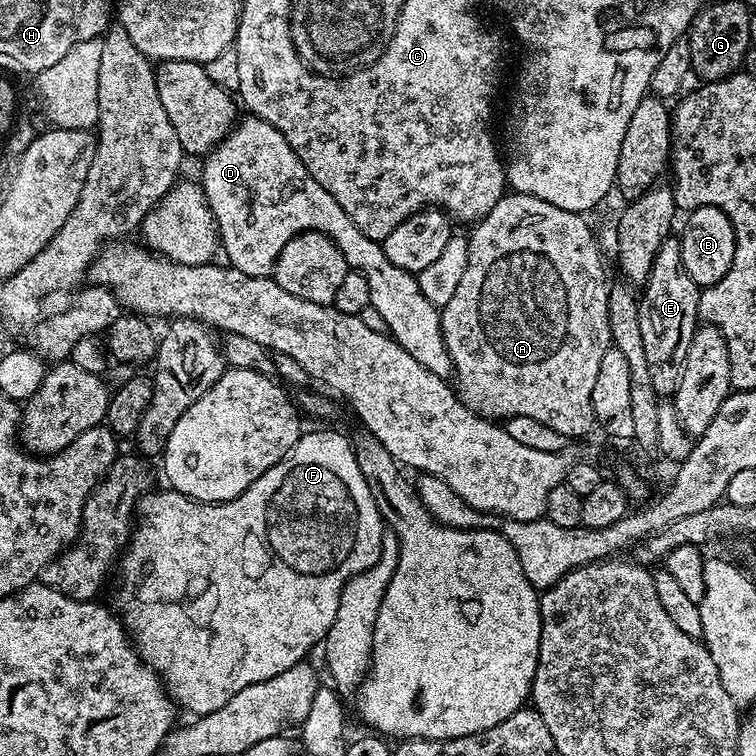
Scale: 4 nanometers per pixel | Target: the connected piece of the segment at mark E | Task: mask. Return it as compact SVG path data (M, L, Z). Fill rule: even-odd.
M669 238L662 242L639 297L642 347L646 349L646 362L650 378L654 381L654 390L662 398L675 397L682 382L682 370L686 370L686 354L690 351L690 342L700 320L701 291L694 278L686 274L686 266L682 266L679 239Z

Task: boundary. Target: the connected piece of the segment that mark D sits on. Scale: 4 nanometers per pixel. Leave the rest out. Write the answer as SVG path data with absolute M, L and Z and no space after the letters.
M248 114L237 119L236 127L217 148L203 157L204 173L198 176L204 196L212 213L216 215L216 227L220 229L223 255L231 267L251 276L271 276L282 246L303 232L321 232L336 243L346 258L349 269L363 274L370 282L372 308L382 314L388 327L387 335L414 358L430 374L445 378L453 375L452 359L446 350L446 342L440 325L440 308L431 304L419 290L417 277L411 272L394 266L384 253L379 240L371 240L334 202L330 194L306 170L306 166L294 154L290 142L262 118Z

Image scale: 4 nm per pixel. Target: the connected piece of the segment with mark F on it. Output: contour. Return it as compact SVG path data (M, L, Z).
M328 428L322 429L321 432L305 431L300 441L277 464L270 466L270 470L266 470L262 478L255 480L244 493L233 500L221 504L207 504L181 492L156 491L145 492L136 506L134 527L130 532L128 546L118 561L120 585L116 588L115 607L136 653L164 681L164 689L168 691L173 704L183 711L185 708L186 711L192 712L193 717L222 710L222 706L226 706L226 702L230 702L230 698L234 698L238 690L246 690L246 686L254 686L254 682L266 682L266 678L274 678L274 674L282 674L290 670L290 666L301 663L307 657L304 655L315 644L317 647L330 630L338 614L338 602L342 598L346 582L374 566L382 550L386 525L370 494L370 486L366 486L366 478L362 478L362 470L358 470L353 441L347 440L340 432L331 432Z

